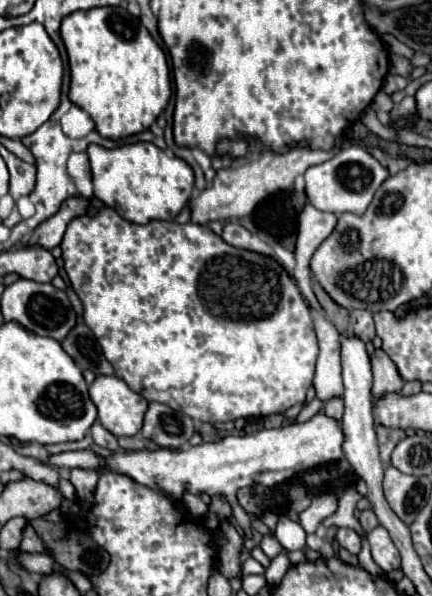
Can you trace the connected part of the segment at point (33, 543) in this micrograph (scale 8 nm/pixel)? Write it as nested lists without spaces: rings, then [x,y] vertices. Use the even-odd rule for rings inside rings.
[[[31,525],[25,527],[23,541],[21,541],[21,551],[27,551],[27,553],[45,553],[45,547],[39,541],[39,537],[35,535],[35,531],[33,531]]]

